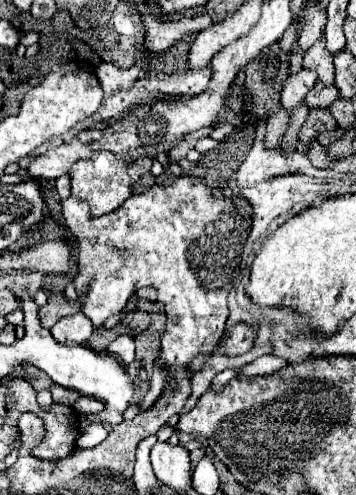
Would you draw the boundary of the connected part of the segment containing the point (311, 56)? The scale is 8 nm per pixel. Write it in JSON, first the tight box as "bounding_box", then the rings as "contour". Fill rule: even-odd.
{"bounding_box":[304,36,334,84],"contour":[[[324,36],[306,52],[304,68],[314,68],[318,72],[318,80],[324,84],[334,84],[334,56],[324,52]]]}

